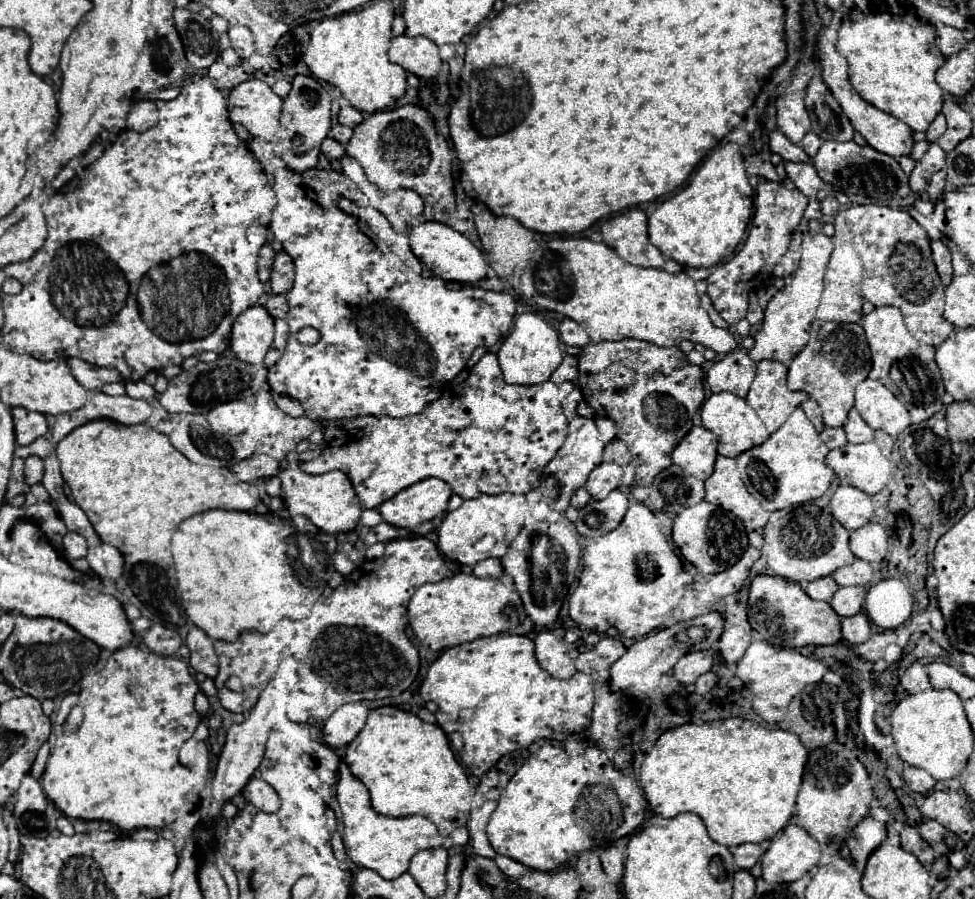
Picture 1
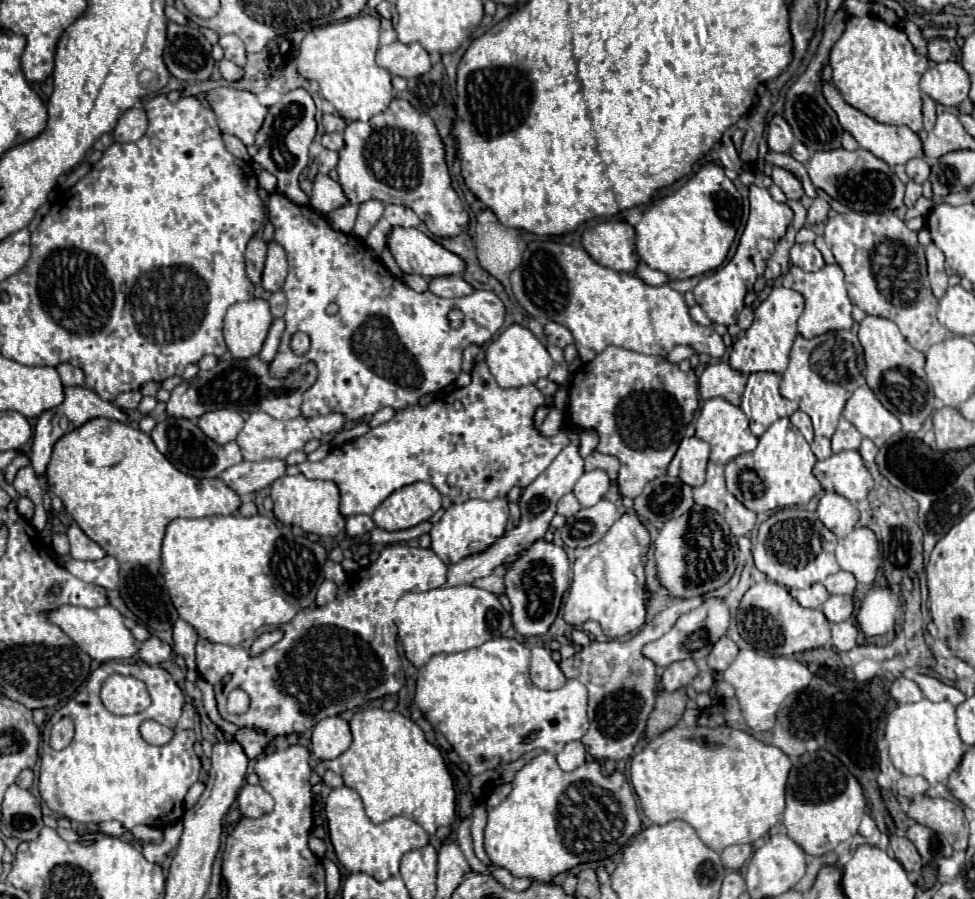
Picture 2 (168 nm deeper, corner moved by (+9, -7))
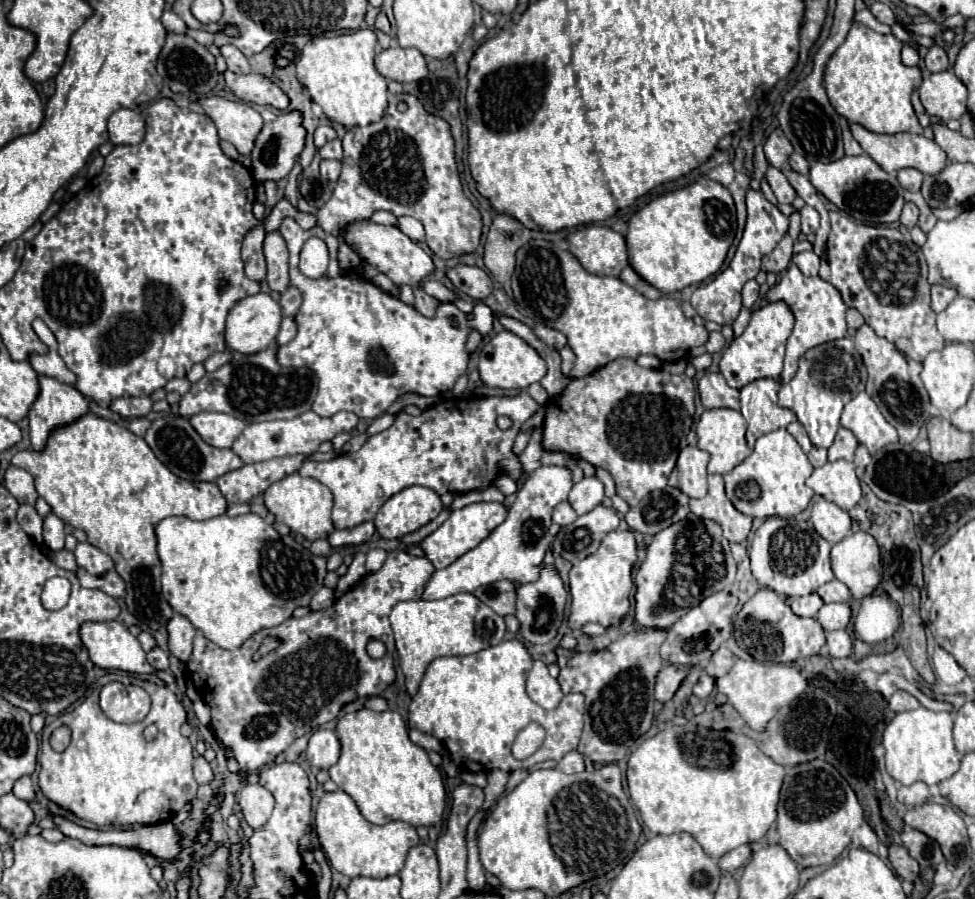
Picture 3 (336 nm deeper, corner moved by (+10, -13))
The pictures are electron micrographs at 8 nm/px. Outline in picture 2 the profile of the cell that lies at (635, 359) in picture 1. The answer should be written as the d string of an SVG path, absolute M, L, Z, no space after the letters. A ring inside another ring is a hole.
M607 347L591 363L579 367L569 383L569 405L565 411L565 425L571 429L589 429L599 435L597 451L605 455L615 455L621 463L617 485L623 497L639 497L643 487L665 475L667 465L671 463L687 425L691 423L699 407L697 397L697 377L695 371L681 371L675 363L669 363L663 357L635 353L623 347Z

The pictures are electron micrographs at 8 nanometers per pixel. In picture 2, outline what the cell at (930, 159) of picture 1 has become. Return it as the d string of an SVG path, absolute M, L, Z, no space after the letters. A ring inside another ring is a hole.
M911 159L911 161L905 165L905 169L907 169L907 175L909 175L913 181L917 181L917 183L927 181L927 177L929 177L929 165L925 163L925 159Z

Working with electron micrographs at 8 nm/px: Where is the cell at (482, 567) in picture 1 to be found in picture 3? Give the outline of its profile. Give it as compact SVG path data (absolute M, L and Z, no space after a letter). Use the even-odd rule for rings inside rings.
M496 581L474 591L474 595L494 609L498 615L514 615L516 611L516 585L512 581Z

